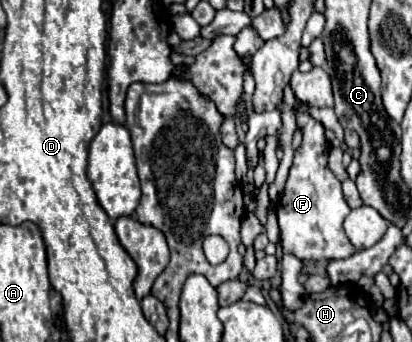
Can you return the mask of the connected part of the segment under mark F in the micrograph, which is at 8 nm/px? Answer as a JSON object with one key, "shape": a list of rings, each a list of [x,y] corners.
{"shape":[[[297,114],[299,128],[303,132],[303,144],[295,150],[293,166],[289,170],[287,186],[279,198],[277,214],[281,228],[281,248],[297,256],[299,260],[333,260],[333,258],[349,258],[357,250],[349,244],[349,238],[343,232],[343,220],[351,212],[347,206],[341,182],[327,166],[329,144],[325,138],[325,128],[307,114]]]}

